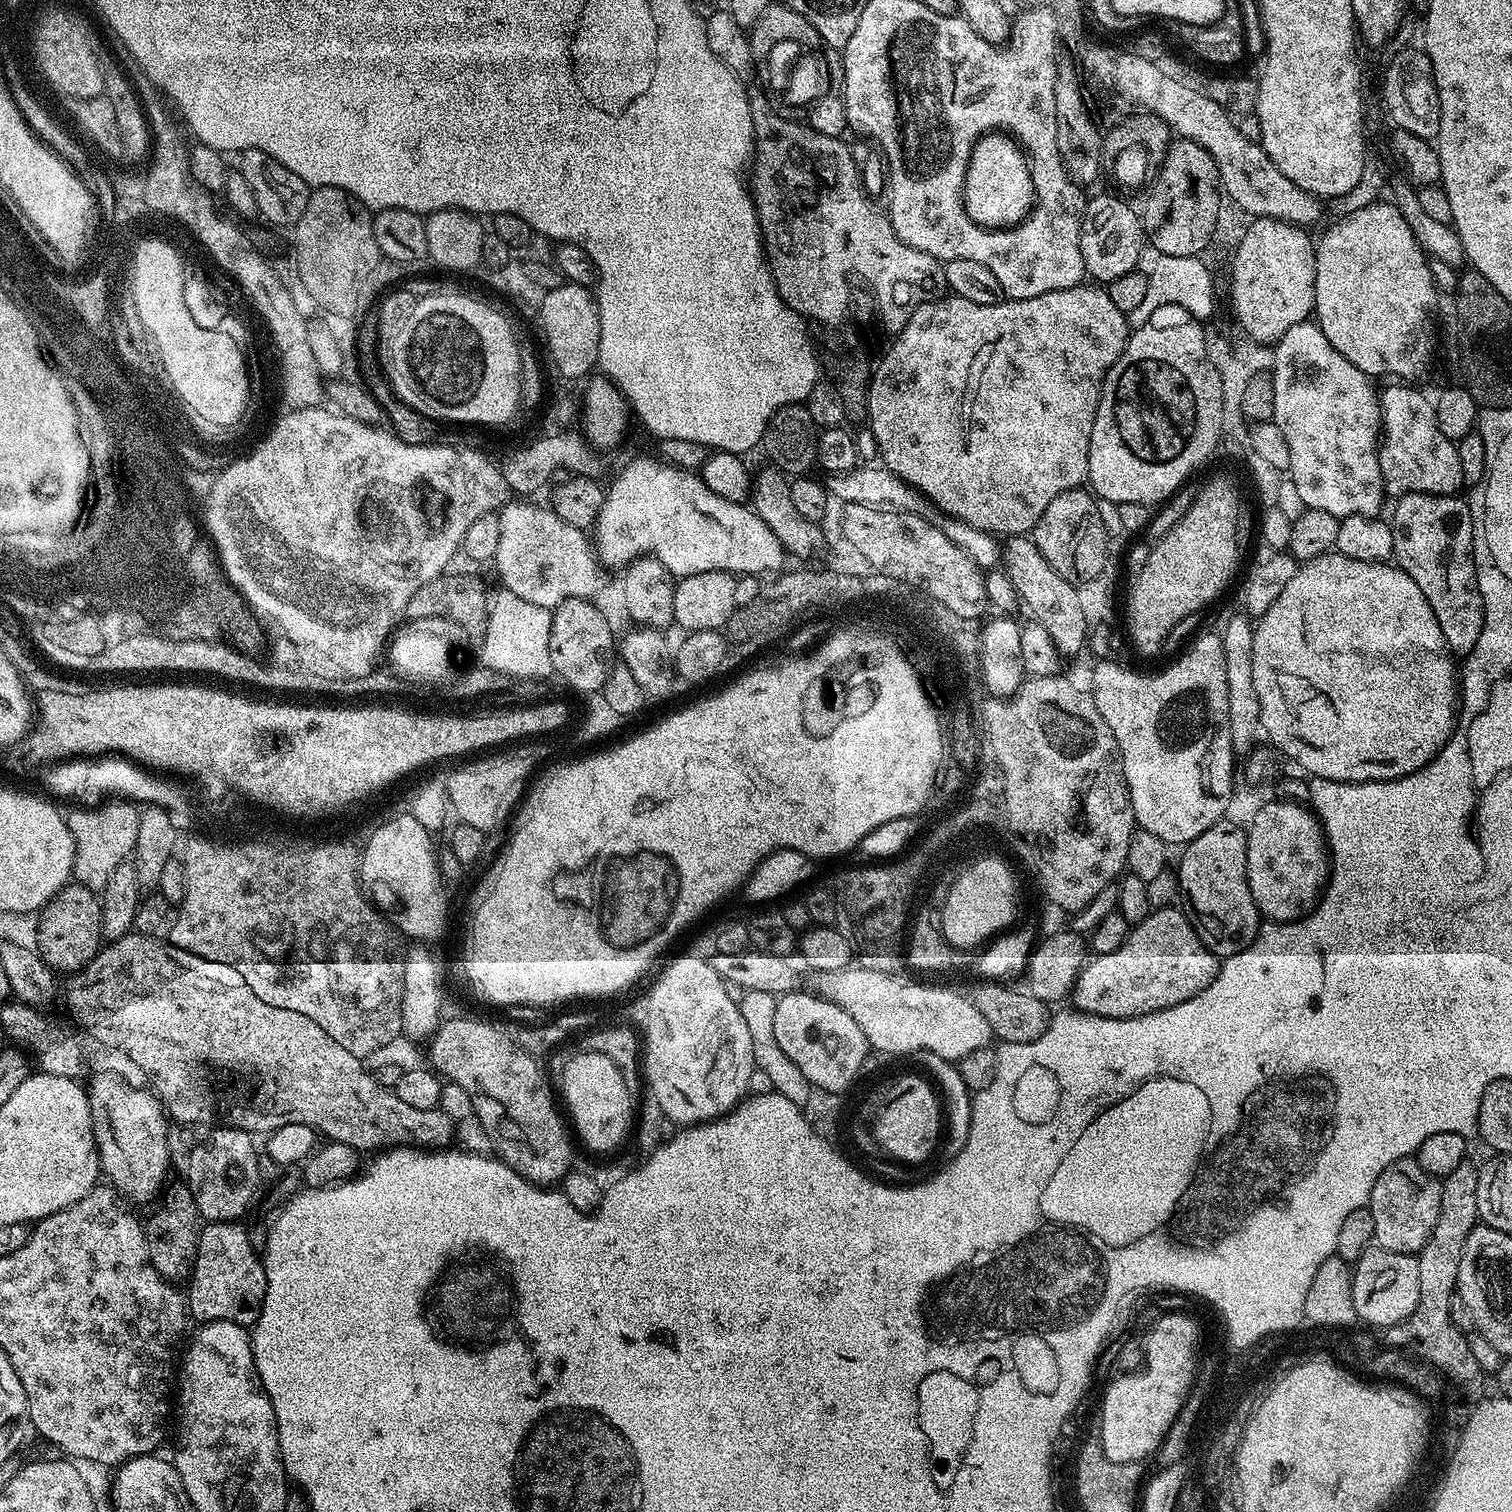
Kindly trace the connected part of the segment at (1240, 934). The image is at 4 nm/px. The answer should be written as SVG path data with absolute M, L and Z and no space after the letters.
M1231 818L1219 820L1210 830L1198 834L1183 845L1178 871L1178 888L1188 899L1188 921L1196 928L1198 938L1217 956L1233 956L1246 950L1258 934L1262 917L1250 894L1246 874L1246 850L1248 834Z

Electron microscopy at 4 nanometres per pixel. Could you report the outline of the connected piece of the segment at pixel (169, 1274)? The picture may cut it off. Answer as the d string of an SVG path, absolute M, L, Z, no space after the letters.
M169 1183L163 1189L160 1209L144 1224L144 1234L148 1238L148 1253L154 1270L169 1282L187 1281L198 1254L198 1238L202 1227L202 1217L187 1183Z

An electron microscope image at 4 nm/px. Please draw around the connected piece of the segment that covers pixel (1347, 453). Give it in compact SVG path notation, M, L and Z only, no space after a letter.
M1305 322L1298 326L1290 326L1286 334L1276 341L1274 345L1274 363L1271 365L1270 373L1273 380L1274 390L1274 414L1272 420L1281 428L1286 438L1286 446L1289 447L1289 468L1290 479L1294 486L1298 486L1298 495L1301 496L1305 508L1314 510L1326 510L1326 514L1334 514L1341 518L1346 516L1374 516L1381 515L1380 507L1386 501L1384 491L1384 479L1380 469L1380 453L1378 451L1382 439L1382 413L1380 411L1380 398L1377 389L1372 389L1373 381L1354 362L1346 362L1330 342L1326 342L1326 334L1322 334L1320 325L1315 322Z

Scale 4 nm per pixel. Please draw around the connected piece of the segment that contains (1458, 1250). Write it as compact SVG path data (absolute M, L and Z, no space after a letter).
M1465 1162L1458 1166L1449 1176L1443 1177L1440 1193L1442 1202L1438 1210L1438 1222L1426 1242L1426 1246L1418 1254L1418 1306L1414 1306L1414 1314L1408 1320L1387 1329L1391 1343L1397 1349L1407 1349L1411 1355L1432 1360L1448 1375L1464 1384L1464 1393L1472 1393L1474 1398L1481 1395L1486 1373L1474 1359L1469 1337L1454 1326L1450 1318L1450 1302L1457 1295L1458 1262L1462 1262L1462 1246L1466 1246L1466 1238L1470 1230L1478 1223L1478 1178L1477 1165Z

